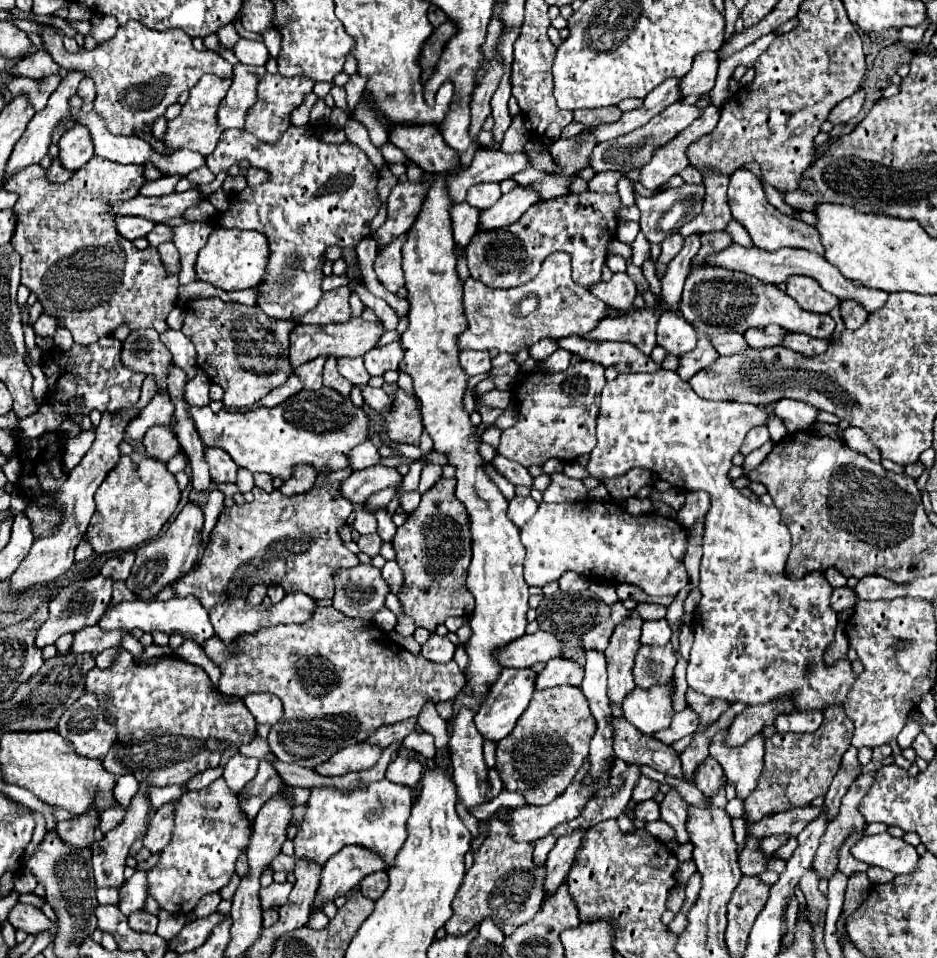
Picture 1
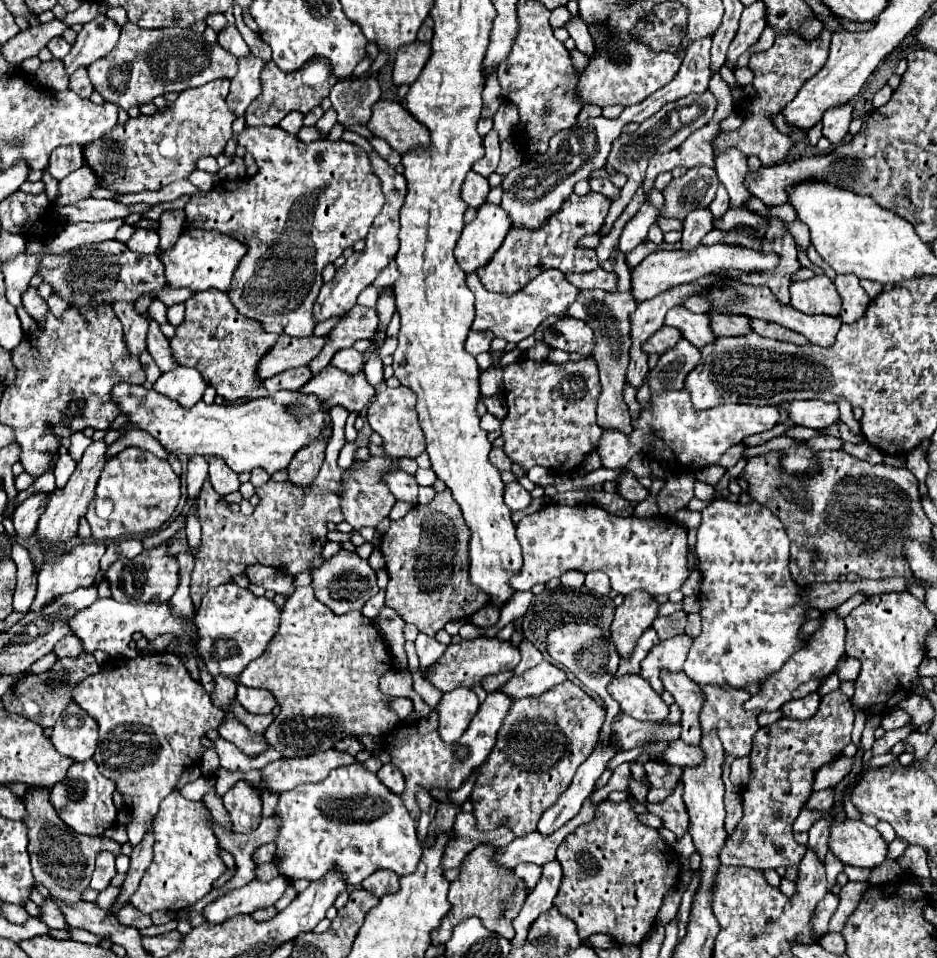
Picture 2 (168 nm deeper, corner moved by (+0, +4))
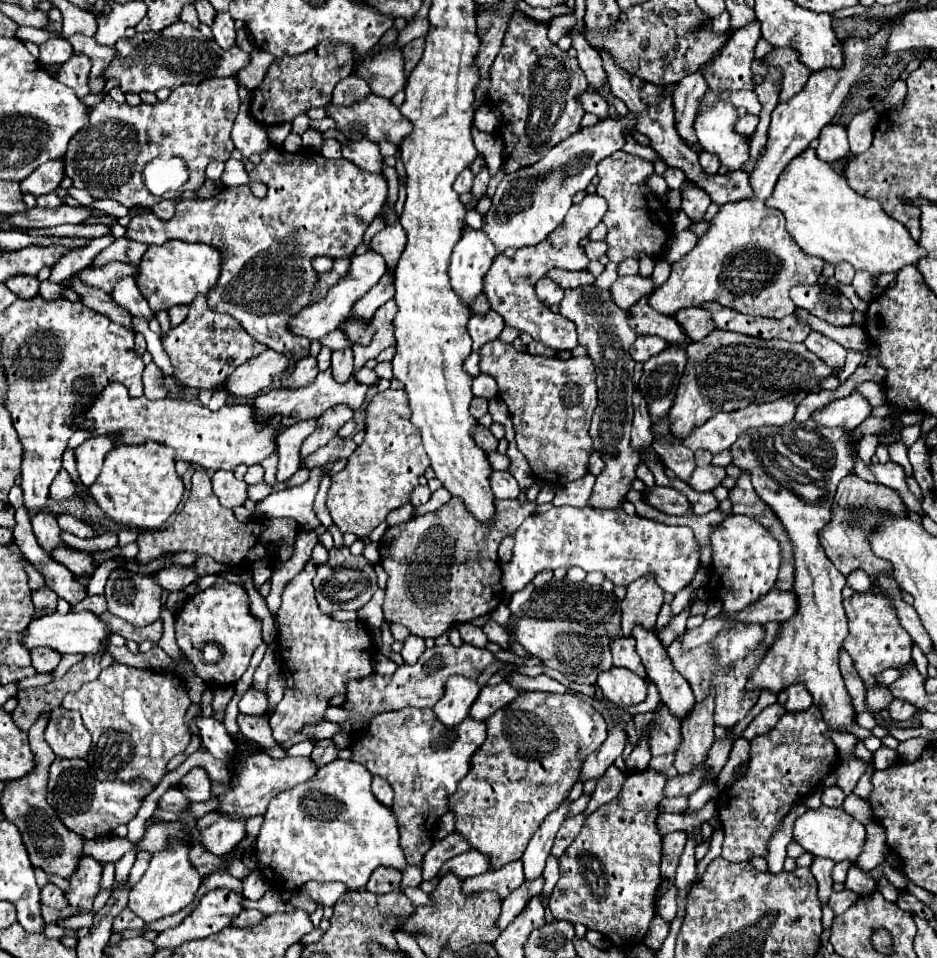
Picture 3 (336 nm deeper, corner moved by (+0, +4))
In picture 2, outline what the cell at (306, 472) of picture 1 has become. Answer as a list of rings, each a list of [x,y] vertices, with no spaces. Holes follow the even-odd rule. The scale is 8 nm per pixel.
[[[318,440],[308,444],[306,448],[298,450],[292,458],[292,462],[288,464],[288,482],[292,482],[294,486],[300,488],[308,488],[312,486],[312,482],[316,480],[320,466],[324,462],[324,448],[326,442]]]

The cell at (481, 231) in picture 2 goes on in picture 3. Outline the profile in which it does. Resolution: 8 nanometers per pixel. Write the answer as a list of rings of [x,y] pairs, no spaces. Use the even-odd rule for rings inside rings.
[[[468,228],[462,240],[454,246],[448,276],[454,292],[466,306],[470,306],[474,296],[482,292],[482,278],[488,272],[494,256],[494,244],[486,240],[486,234],[480,230]]]

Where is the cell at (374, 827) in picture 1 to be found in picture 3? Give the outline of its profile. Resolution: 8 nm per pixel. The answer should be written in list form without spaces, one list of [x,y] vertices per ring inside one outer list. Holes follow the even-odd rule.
[[[332,760],[318,770],[314,780],[298,784],[278,796],[268,806],[260,834],[254,842],[254,854],[258,860],[258,870],[266,876],[268,886],[274,890],[296,892],[306,882],[344,882],[348,890],[360,890],[366,886],[370,874],[378,866],[394,866],[402,870],[406,866],[404,852],[398,844],[398,824],[390,808],[374,800],[370,788],[370,772],[350,760]]]

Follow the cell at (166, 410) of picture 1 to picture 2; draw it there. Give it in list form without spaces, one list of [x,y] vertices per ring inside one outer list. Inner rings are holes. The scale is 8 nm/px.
[[[178,366],[174,372],[164,372],[156,382],[154,390],[158,394],[168,396],[170,400],[176,400],[184,408],[194,406],[198,400],[202,400],[206,382],[202,380],[202,374],[188,366]]]

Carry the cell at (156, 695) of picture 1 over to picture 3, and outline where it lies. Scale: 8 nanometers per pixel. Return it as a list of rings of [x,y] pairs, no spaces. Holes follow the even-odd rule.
[[[112,662],[96,680],[86,682],[78,692],[66,694],[62,706],[78,710],[84,726],[92,734],[88,764],[94,768],[98,780],[132,782],[140,776],[158,786],[166,774],[166,762],[182,754],[190,744],[190,732],[182,722],[190,698],[176,674],[156,674]],[[154,740],[160,740],[162,754],[152,748],[156,746],[152,744]]]

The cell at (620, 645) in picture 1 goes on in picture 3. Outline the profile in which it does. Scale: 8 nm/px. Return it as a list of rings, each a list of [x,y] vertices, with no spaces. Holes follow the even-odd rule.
[[[642,576],[634,580],[628,586],[626,598],[622,600],[622,634],[628,636],[636,622],[648,630],[654,630],[662,600],[664,592],[654,582],[654,576]]]

